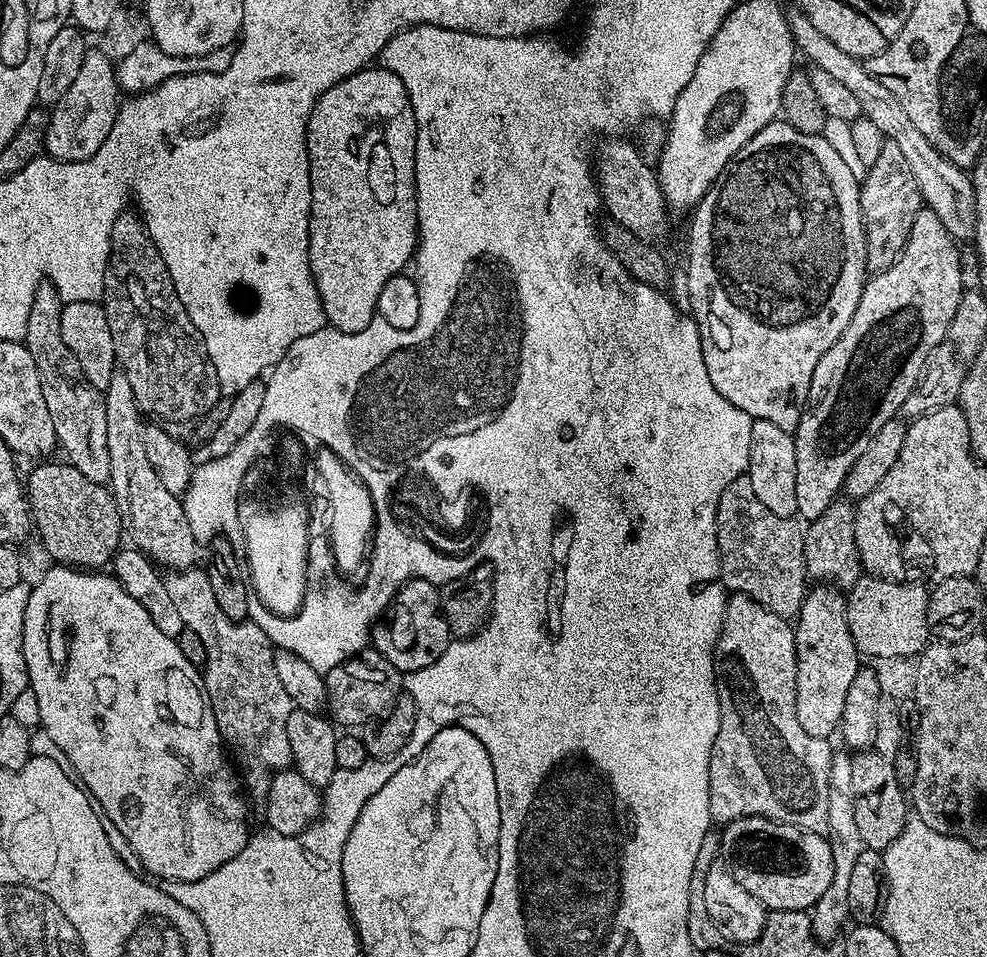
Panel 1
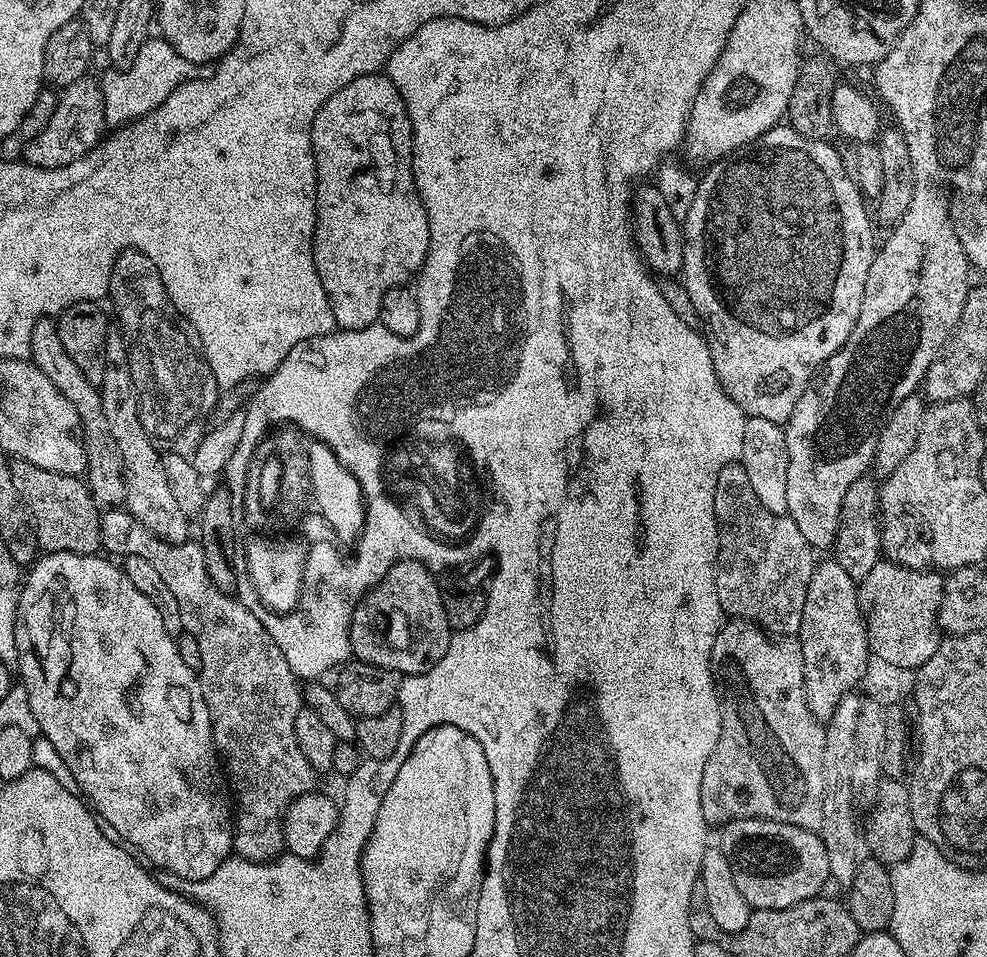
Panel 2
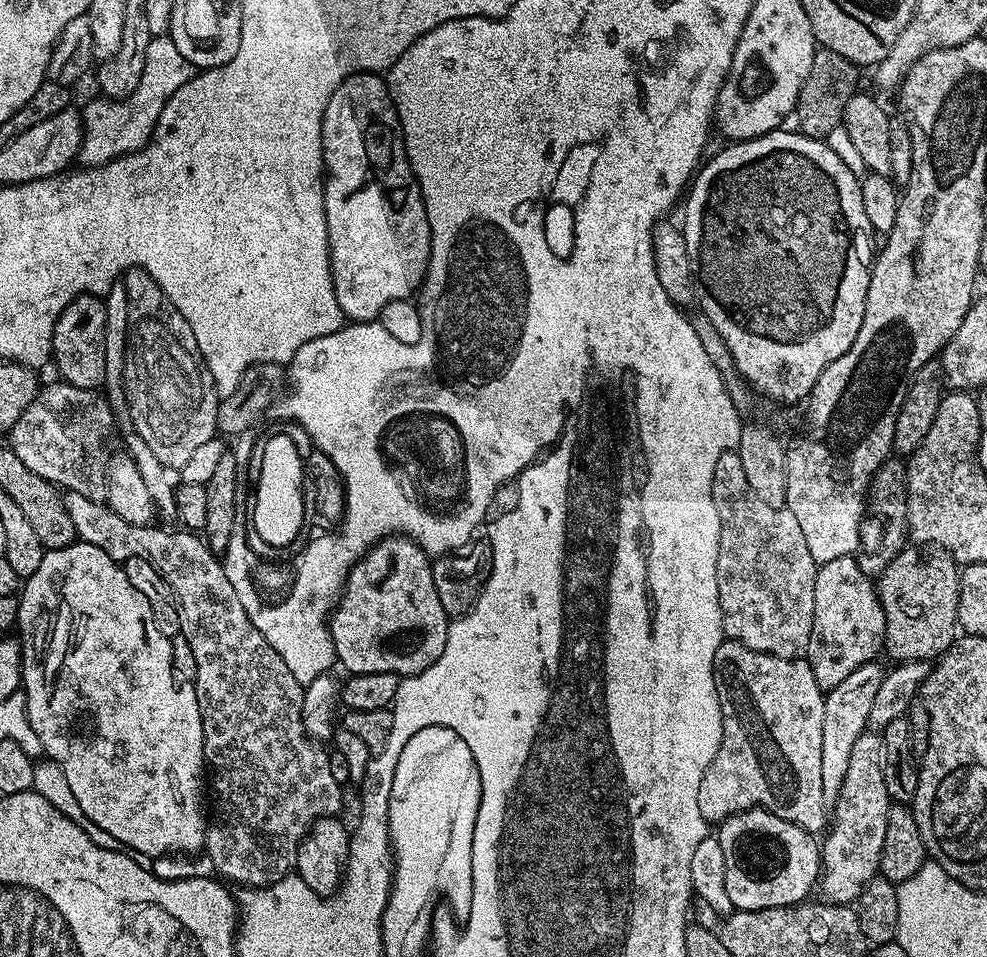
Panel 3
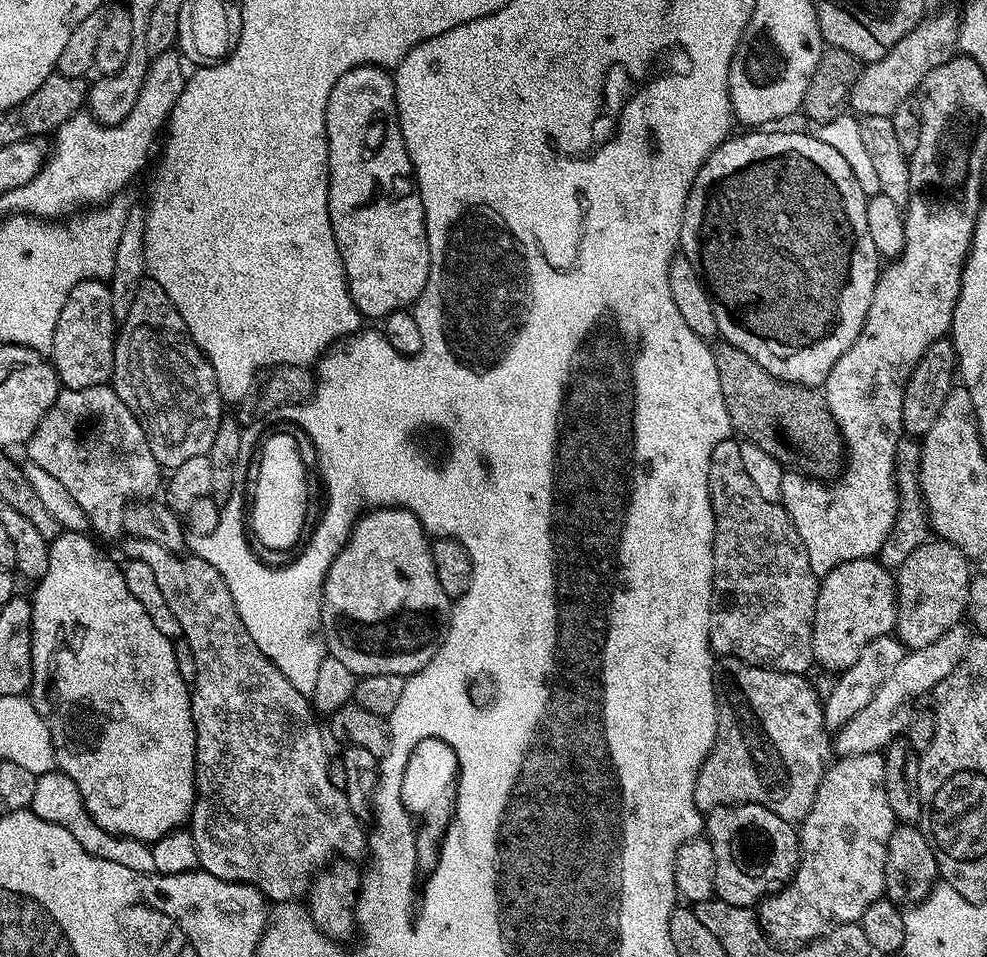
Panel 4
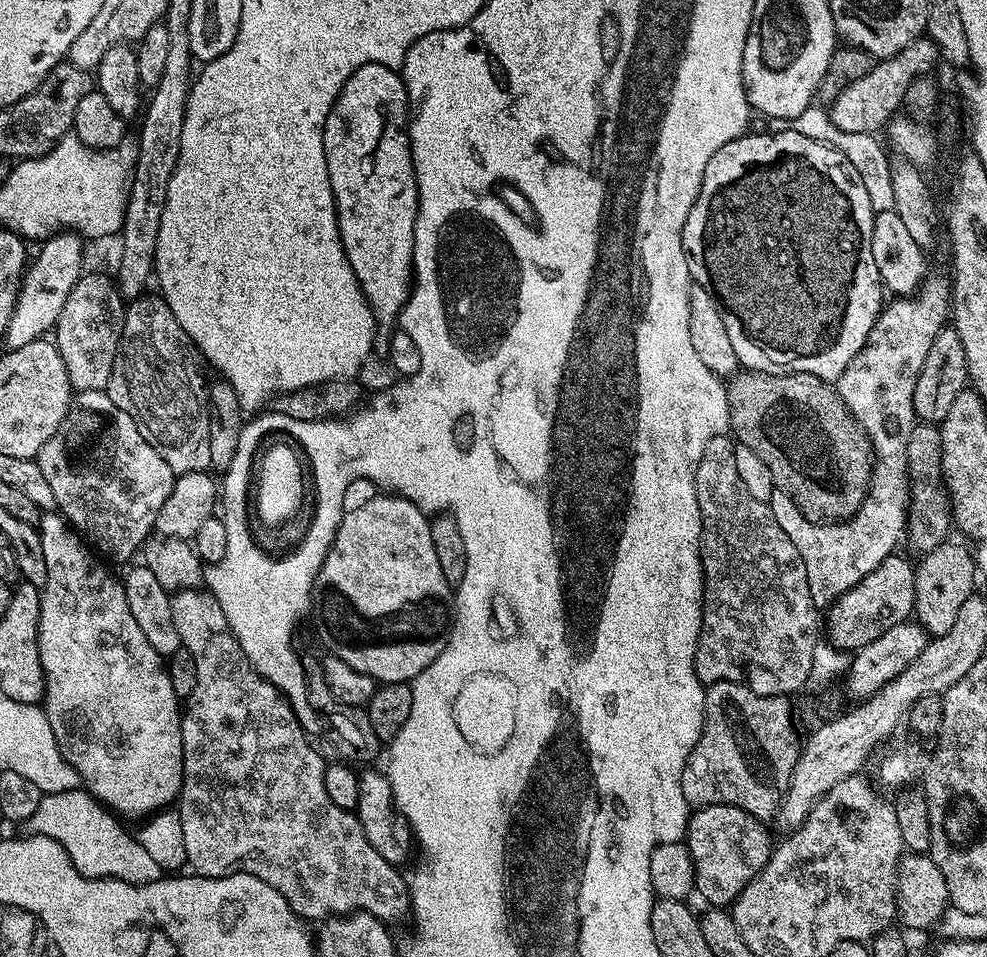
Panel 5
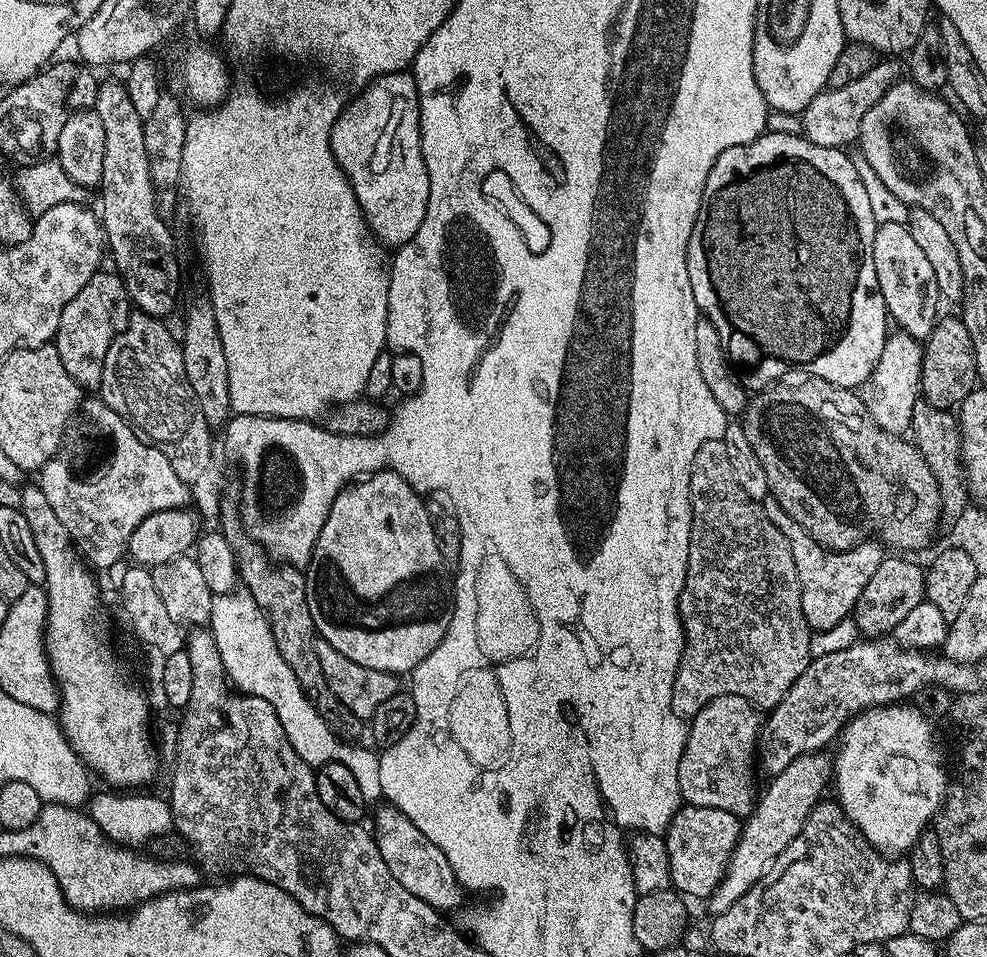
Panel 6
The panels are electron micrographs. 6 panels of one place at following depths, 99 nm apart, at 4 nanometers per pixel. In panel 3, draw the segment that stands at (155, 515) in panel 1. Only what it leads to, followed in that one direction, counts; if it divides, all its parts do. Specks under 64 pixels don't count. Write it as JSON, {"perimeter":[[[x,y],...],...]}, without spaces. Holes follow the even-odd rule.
{"perimeter":[[[117,282],[112,285],[108,295],[103,297],[104,309],[106,310],[106,378],[104,379],[103,391],[108,397],[108,405],[116,413],[118,432],[124,435],[124,444],[127,455],[132,457],[134,466],[138,466],[138,474],[142,474],[142,482],[146,482],[146,490],[150,490],[150,498],[156,503],[156,511],[161,517],[175,517],[176,514],[176,490],[174,480],[171,480],[170,470],[162,462],[146,442],[136,432],[136,427],[128,417],[128,404],[124,393],[124,354],[128,350],[128,299],[123,283]]]}

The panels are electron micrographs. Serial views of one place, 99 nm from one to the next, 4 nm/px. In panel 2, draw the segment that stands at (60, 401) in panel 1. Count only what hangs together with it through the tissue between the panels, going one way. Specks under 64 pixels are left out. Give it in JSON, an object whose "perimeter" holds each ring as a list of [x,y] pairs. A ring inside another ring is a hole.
{"perimeter":[[[45,318],[39,320],[34,326],[34,334],[30,336],[31,361],[54,386],[74,406],[74,410],[80,419],[79,435],[84,442],[86,450],[86,483],[92,497],[100,506],[120,506],[124,503],[126,494],[126,482],[124,481],[124,467],[122,466],[122,454],[118,454],[118,446],[114,442],[114,434],[110,434],[110,425],[106,423],[106,413],[102,410],[102,398],[100,389],[92,384],[82,370],[74,363],[74,358],[66,354],[66,346],[62,346],[62,338],[56,329],[56,320]]]}

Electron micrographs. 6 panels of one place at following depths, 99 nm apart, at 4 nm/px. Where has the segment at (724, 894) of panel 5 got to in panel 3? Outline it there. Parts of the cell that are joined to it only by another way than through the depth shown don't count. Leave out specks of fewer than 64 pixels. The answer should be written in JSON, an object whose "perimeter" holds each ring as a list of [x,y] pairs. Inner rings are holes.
{"perimeter":[[[758,807],[719,821],[718,828],[726,858],[726,895],[733,909],[765,912],[767,908],[790,908],[811,897],[822,871],[821,845],[813,833]]]}

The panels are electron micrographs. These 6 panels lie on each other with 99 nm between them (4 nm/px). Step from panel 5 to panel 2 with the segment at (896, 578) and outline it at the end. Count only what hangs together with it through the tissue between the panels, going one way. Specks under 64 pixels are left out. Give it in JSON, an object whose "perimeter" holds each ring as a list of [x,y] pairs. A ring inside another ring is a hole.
{"perimeter":[[[828,558],[828,560],[821,559],[817,563],[814,574],[810,578],[810,586],[806,590],[806,606],[802,606],[802,626],[798,633],[798,639],[800,641],[800,649],[802,650],[802,662],[804,663],[806,702],[810,706],[810,714],[814,714],[814,718],[821,722],[827,722],[831,718],[834,710],[838,707],[838,702],[842,702],[844,696],[855,693],[861,687],[861,680],[866,672],[867,660],[870,655],[868,650],[868,627],[864,624],[864,613],[860,610],[860,599],[856,593],[857,587],[858,581],[850,578],[850,574],[846,574],[846,570],[842,570],[842,566],[835,558]]]}

